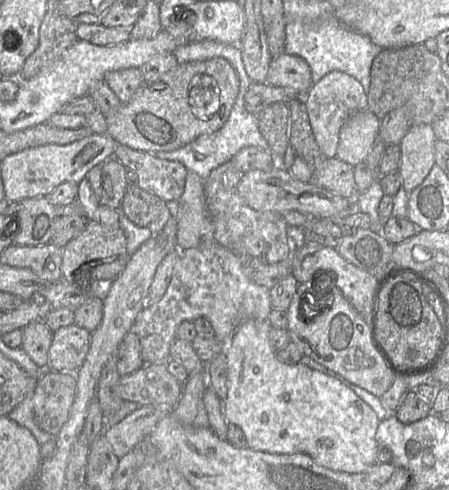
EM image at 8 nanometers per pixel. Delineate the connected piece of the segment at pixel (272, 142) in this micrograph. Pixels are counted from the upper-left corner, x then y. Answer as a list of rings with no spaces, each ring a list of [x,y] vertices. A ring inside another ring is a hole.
[[[285,102],[265,106],[258,114],[259,131],[275,158],[285,154],[289,136],[289,108]]]

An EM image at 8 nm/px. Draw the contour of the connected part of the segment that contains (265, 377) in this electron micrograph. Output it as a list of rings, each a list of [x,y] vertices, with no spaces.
[[[247,320],[241,323],[233,332],[228,341],[222,343],[222,350],[227,360],[227,395],[222,400],[224,416],[228,423],[235,424],[243,431],[248,448],[272,454],[297,454],[303,453],[309,456],[313,462],[321,467],[348,474],[363,474],[378,462],[379,446],[375,434],[379,425],[376,413],[363,402],[351,389],[340,381],[313,370],[301,363],[285,364],[276,358],[276,351],[271,347],[268,338],[267,321]]]

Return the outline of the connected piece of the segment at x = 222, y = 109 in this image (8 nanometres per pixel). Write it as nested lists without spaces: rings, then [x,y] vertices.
[[[216,57],[209,60],[203,61],[192,61],[186,63],[178,63],[173,69],[162,74],[156,79],[150,81],[144,81],[144,83],[137,89],[129,101],[126,103],[121,103],[120,107],[116,110],[113,115],[107,115],[107,134],[110,135],[118,144],[125,145],[135,150],[145,151],[145,152],[156,152],[156,151],[173,151],[180,148],[196,138],[211,134],[218,131],[227,121],[232,106],[236,100],[239,91],[239,78],[235,68],[222,57]]]

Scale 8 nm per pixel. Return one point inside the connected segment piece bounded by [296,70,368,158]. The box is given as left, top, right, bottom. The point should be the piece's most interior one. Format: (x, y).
(335, 97)

